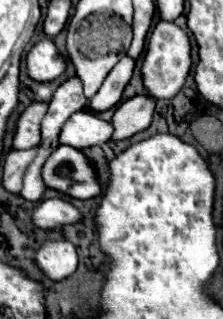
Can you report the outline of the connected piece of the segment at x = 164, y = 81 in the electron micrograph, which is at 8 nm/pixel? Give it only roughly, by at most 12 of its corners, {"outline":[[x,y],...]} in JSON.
{"outline":[[160,21],[142,65],[144,87],[172,99],[192,69],[188,33]]}

